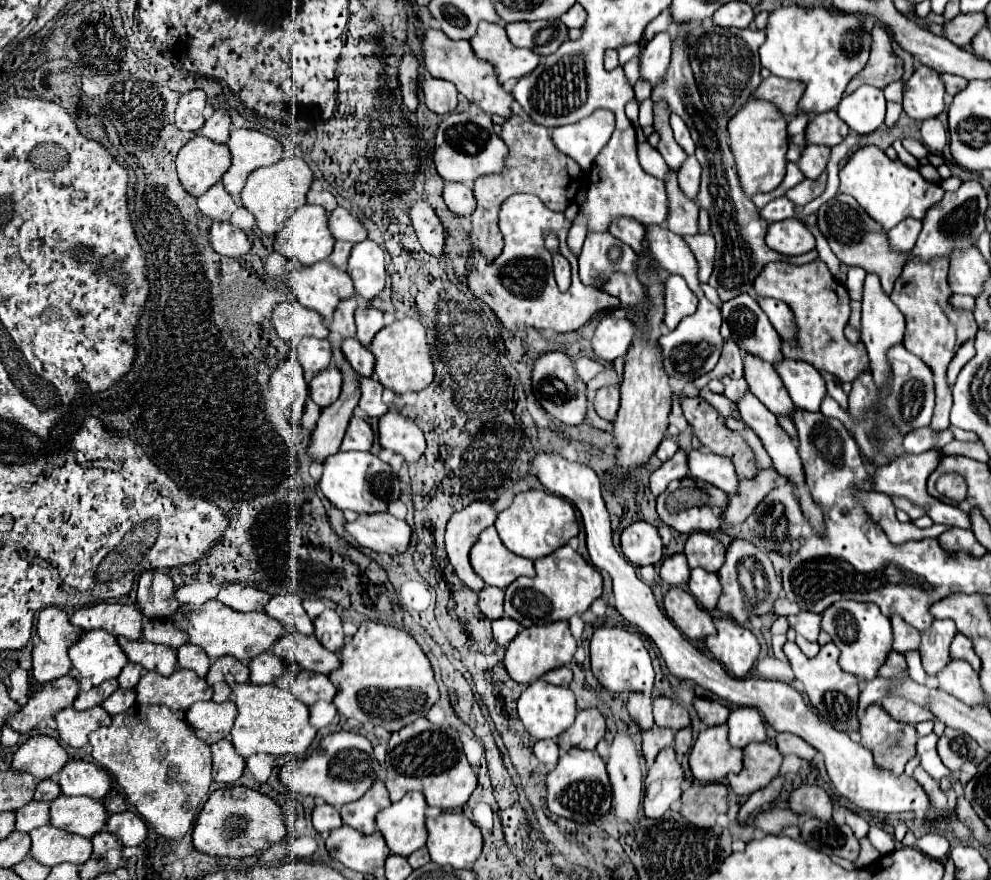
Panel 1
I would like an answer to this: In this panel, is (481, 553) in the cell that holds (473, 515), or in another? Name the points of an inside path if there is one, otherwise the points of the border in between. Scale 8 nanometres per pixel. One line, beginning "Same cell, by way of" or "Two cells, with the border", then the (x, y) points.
Two cells, with the border (485, 586), (485, 582), (471, 567), (470, 552), (475, 543), (479, 541), (481, 533), (485, 529), (494, 526)

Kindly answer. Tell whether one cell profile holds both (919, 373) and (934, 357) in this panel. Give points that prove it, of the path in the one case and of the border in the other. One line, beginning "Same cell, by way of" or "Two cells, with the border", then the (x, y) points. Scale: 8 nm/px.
Two cells, with the border (902, 344), (907, 351), (917, 356), (921, 361), (924, 361), (933, 370), (936, 405), (930, 426)

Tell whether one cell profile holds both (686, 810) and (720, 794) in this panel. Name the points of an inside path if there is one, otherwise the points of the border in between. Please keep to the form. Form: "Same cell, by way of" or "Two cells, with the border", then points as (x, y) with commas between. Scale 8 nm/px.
Same cell, by way of (703, 797)

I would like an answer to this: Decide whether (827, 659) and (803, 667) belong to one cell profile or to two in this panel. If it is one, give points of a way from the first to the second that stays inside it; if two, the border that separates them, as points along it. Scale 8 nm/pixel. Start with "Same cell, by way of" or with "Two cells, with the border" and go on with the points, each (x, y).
Same cell, by way of (815, 667)

